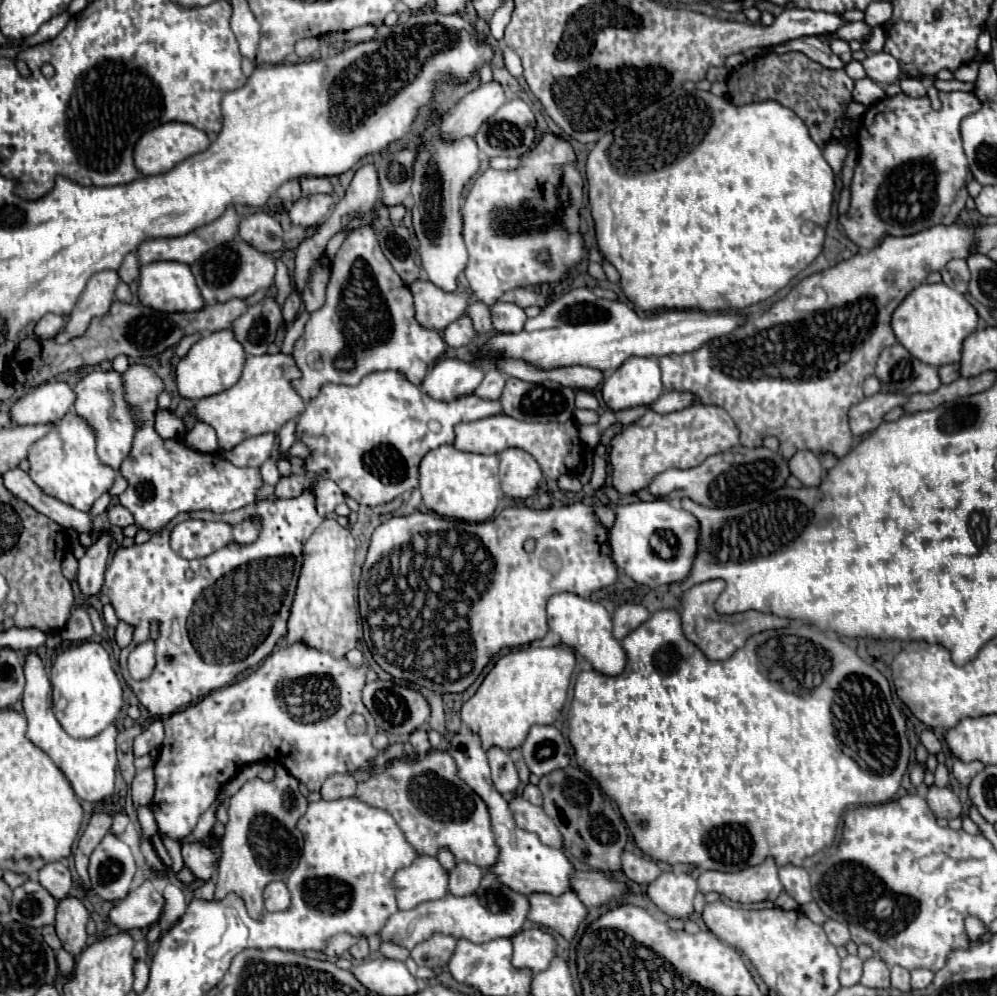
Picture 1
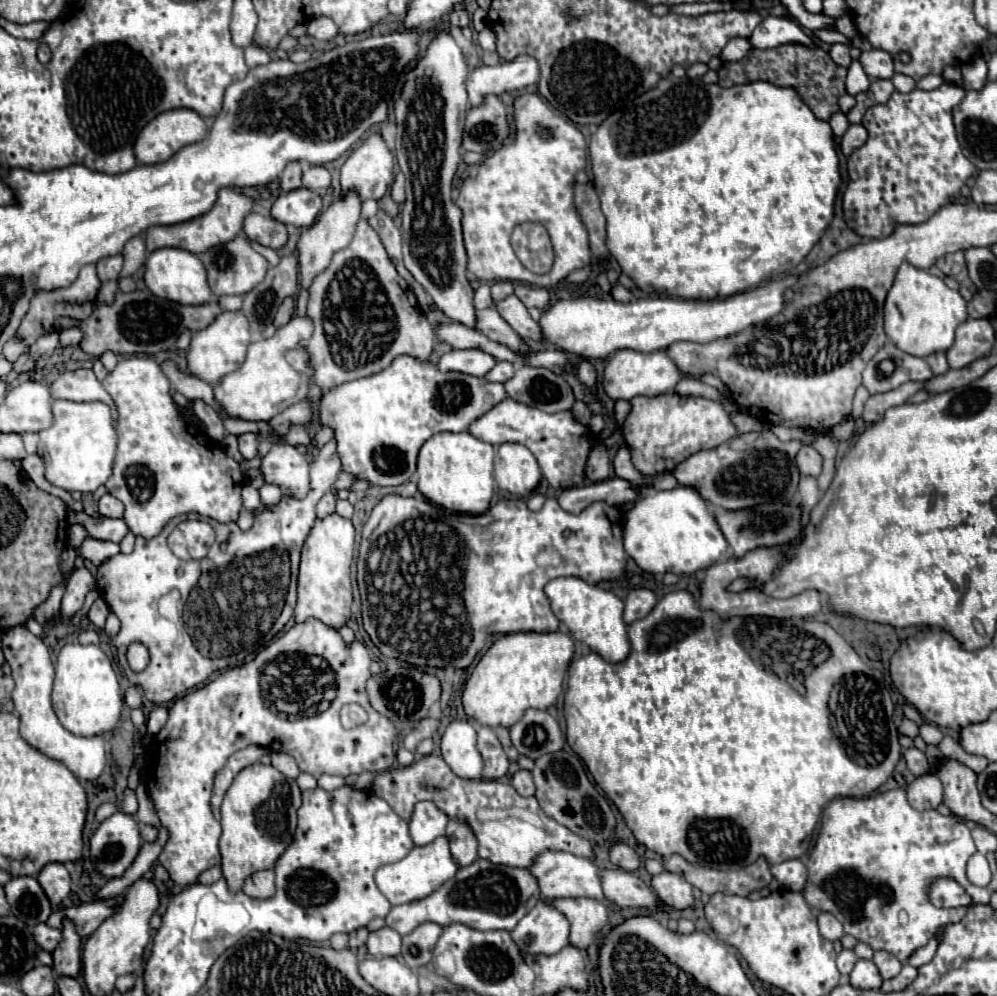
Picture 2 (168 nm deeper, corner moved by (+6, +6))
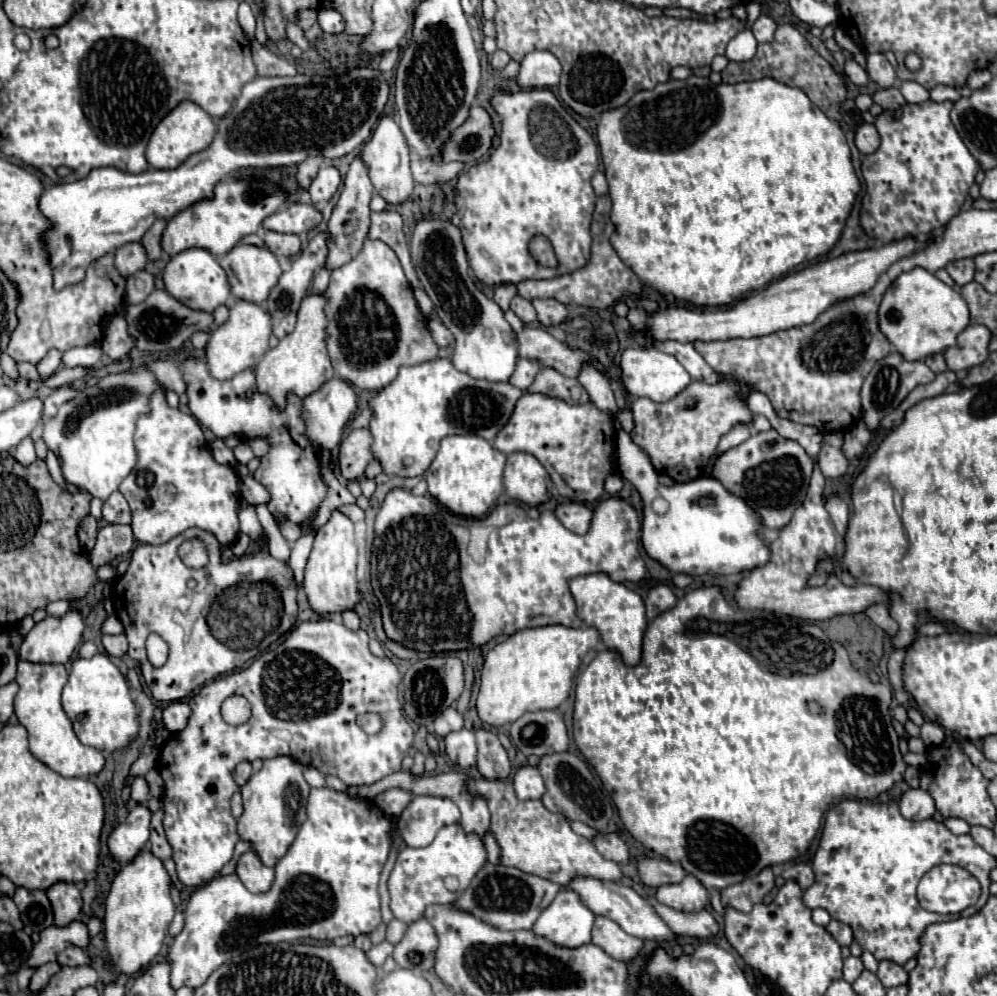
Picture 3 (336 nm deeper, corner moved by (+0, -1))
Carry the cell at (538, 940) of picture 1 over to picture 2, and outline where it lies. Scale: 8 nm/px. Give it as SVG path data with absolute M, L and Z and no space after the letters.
M541 899L511 931L523 953L555 955L569 945L571 925L567 917L547 899Z

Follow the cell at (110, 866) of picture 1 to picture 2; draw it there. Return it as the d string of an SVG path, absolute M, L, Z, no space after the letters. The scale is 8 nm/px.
M117 811L95 829L89 843L93 865L109 879L119 877L141 849L139 823L133 815Z

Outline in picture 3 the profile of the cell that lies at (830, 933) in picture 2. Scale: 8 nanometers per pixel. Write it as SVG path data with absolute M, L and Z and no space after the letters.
M831 920L827 924L827 932L841 944L841 946L849 946L853 942L853 932L847 924L839 922L839 920Z

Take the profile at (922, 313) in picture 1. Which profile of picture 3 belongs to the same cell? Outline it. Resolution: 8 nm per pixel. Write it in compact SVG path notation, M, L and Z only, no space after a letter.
M925 268L903 272L885 292L879 306L879 328L905 360L925 360L957 344L959 332L969 326L969 308L959 292L937 280Z

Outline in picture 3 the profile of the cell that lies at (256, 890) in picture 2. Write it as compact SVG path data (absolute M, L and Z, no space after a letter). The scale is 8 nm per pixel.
M245 852L237 862L237 876L249 892L263 894L271 888L275 880L275 870L263 866L253 852Z

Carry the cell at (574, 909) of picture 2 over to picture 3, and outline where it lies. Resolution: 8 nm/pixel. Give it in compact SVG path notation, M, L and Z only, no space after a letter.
M595 916L591 942L595 946L603 948L603 952L607 952L615 960L629 960L641 948L639 938L627 934L625 930L621 930L619 924L615 924L613 920L609 920L605 916Z

